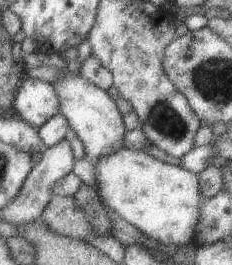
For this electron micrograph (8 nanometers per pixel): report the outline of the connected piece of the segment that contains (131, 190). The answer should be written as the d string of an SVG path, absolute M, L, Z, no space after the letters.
M127 147L120 148L109 156L94 160L94 163L96 186L109 209L118 212L127 222L164 245L193 245L197 247L195 232L198 231L202 204L205 200L198 174L187 170L182 164L169 165L148 155L147 152Z

